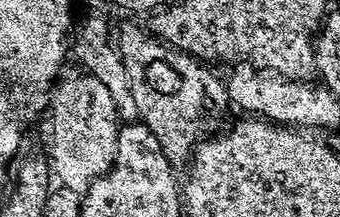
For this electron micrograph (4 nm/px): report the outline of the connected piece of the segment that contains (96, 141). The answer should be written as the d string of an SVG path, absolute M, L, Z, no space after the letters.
M63 74L53 88L50 115L50 155L48 162L59 184L83 196L101 175L109 173L118 152L120 118L108 88L96 77Z

